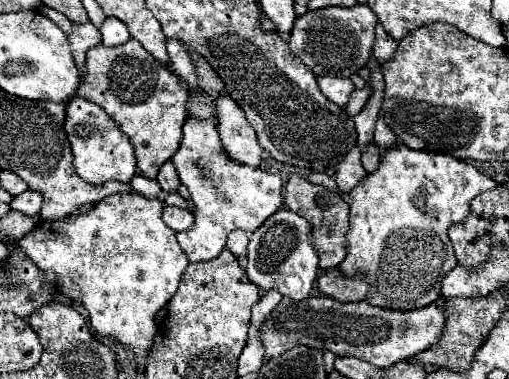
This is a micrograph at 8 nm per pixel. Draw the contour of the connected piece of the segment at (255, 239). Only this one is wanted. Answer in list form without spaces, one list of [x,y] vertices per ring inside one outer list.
[[[280,209],[270,215],[264,225],[260,225],[248,243],[248,265],[246,275],[248,279],[258,285],[260,289],[276,289],[278,293],[302,301],[310,295],[314,279],[318,275],[318,255],[308,239],[310,225],[300,215],[290,209]]]

